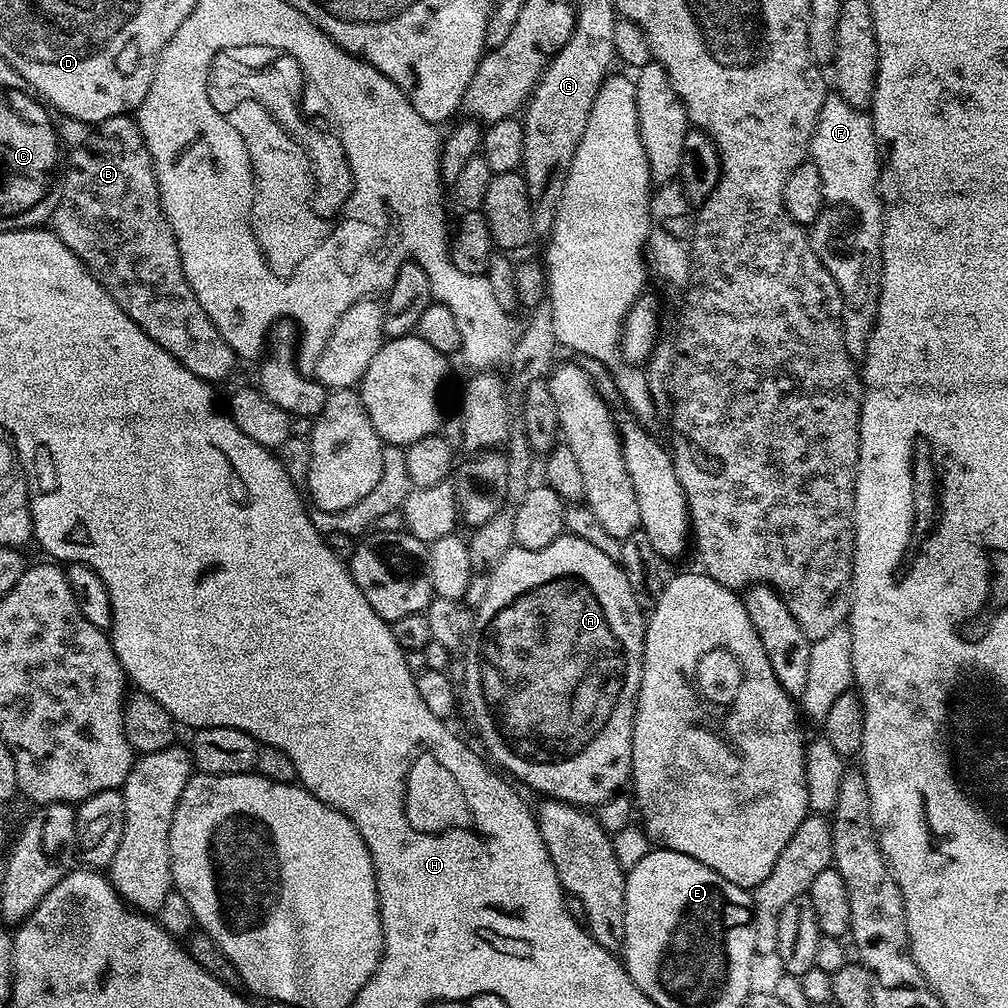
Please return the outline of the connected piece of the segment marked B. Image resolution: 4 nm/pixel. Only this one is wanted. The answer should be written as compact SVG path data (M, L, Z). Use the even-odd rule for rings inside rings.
M131 115L106 118L95 125L93 134L82 146L71 149L62 172L60 197L50 221L51 231L88 267L88 273L122 306L122 310L162 350L169 352L190 374L209 382L224 380L236 368L236 351L218 334L218 326L210 322L206 310L198 302L182 266L174 230L164 213L156 171L150 150L142 138L142 130Z

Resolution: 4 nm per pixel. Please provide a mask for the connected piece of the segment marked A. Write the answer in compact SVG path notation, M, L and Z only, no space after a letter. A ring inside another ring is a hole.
M565 534L542 550L526 550L513 546L498 562L488 580L489 588L486 590L485 600L475 609L474 619L470 624L466 651L463 653L464 684L462 680L463 691L464 688L468 691L468 704L472 707L472 716L476 719L480 740L484 743L483 751L489 757L492 755L505 768L503 771L509 777L517 776L526 787L541 792L541 797L564 800L567 804L577 806L595 806L609 800L623 789L620 788L623 784L625 787L629 783L632 775L632 723L642 678L646 627L645 613L630 590L630 582L623 568L617 561L602 554L602 550L590 546L590 542Z

